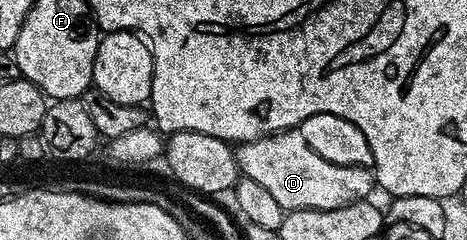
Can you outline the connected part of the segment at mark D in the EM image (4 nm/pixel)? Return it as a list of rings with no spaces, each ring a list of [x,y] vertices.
[[[299,130],[274,132],[257,140],[245,140],[235,145],[234,153],[237,169],[254,178],[258,186],[274,197],[278,206],[289,212],[303,208],[341,208],[354,200],[371,197],[374,192],[374,176],[367,167],[336,165],[327,161],[306,144]]]

